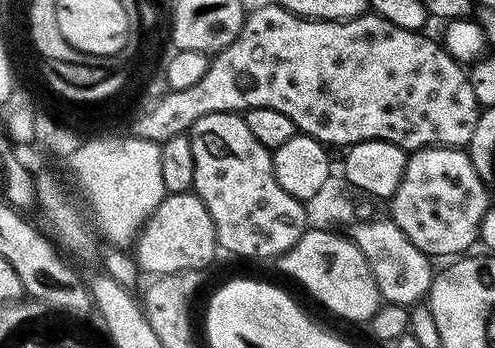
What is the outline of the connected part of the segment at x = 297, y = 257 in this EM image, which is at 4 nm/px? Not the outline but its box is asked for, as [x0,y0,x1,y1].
[276,228,380,322]

